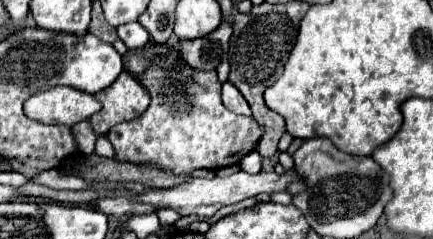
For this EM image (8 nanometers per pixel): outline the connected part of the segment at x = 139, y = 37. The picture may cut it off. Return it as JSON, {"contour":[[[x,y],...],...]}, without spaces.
{"contour":[[[127,22],[117,26],[117,34],[127,48],[141,48],[149,40],[149,32],[139,22]]]}

